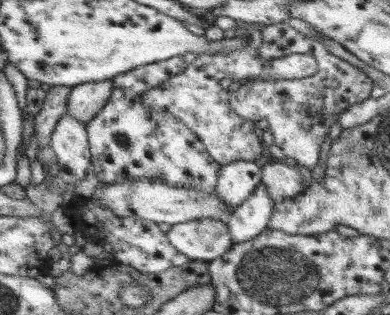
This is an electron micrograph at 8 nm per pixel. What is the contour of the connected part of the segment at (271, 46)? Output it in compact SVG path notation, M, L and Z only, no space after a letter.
M286 22L265 30L265 44L259 49L263 59L275 59L289 54L309 54L318 63L318 70L311 77L301 79L247 78L231 95L233 111L245 119L267 121L274 143L283 149L286 157L292 157L310 171L319 163L321 145L329 133L329 127L353 104L371 96L373 80L363 70L331 54L323 43L298 34Z

